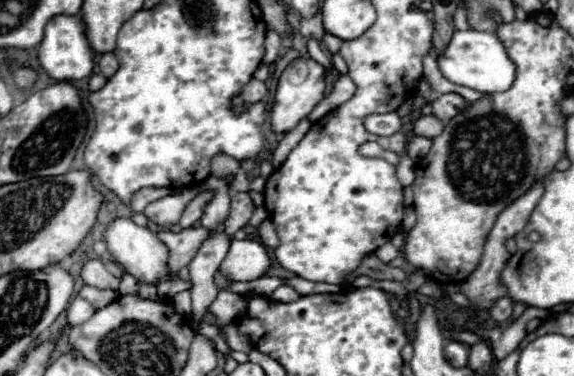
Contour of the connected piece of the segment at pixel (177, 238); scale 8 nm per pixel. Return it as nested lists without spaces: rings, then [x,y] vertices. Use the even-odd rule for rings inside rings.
[[[188,227],[182,229],[180,233],[172,233],[172,231],[158,231],[158,239],[162,239],[166,243],[166,247],[170,249],[170,271],[172,275],[176,275],[182,267],[188,267],[190,259],[194,259],[194,255],[198,253],[198,247],[202,247],[202,243],[212,235],[214,231],[204,229],[204,227]]]

